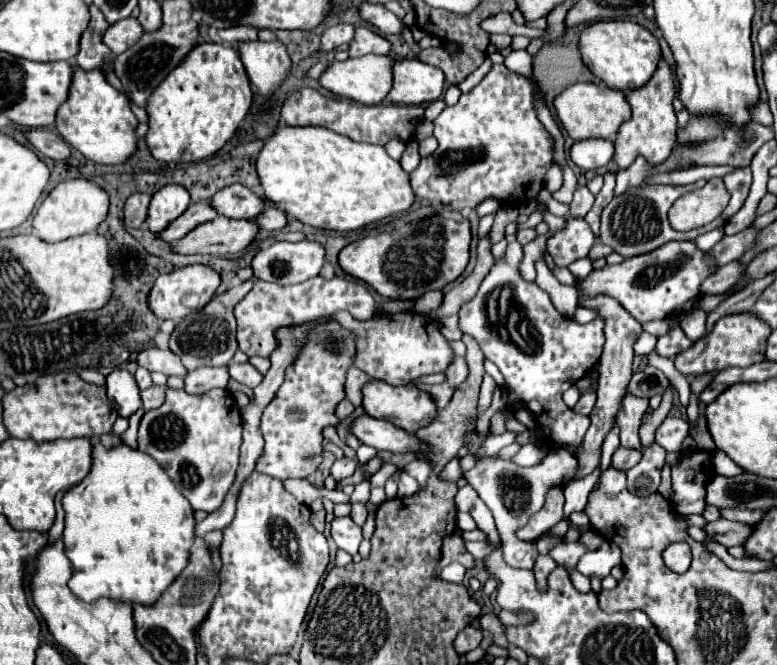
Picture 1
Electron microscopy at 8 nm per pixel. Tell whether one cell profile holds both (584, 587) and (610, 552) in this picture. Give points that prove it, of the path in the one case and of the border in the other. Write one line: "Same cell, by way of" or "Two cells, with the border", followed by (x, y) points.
Two cells, with the border (576, 568), (580, 573), (582, 573), (582, 575), (585, 575), (586, 577), (588, 577), (588, 579), (591, 580)

